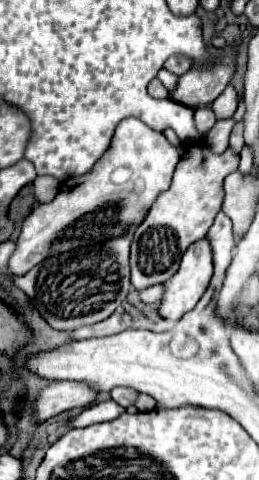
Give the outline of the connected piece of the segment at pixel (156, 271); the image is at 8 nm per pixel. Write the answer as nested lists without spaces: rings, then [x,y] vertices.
[[[206,144],[186,146],[186,156],[178,162],[178,166],[174,170],[172,186],[156,198],[148,216],[144,218],[144,222],[134,232],[132,248],[130,248],[130,270],[132,270],[132,284],[136,290],[166,282],[168,276],[178,270],[180,256],[186,250],[186,246],[208,234],[208,228],[212,226],[212,220],[222,206],[222,182],[230,172],[234,172],[238,168],[238,162],[240,162],[240,154],[236,154],[230,146],[222,154],[212,152]]]

